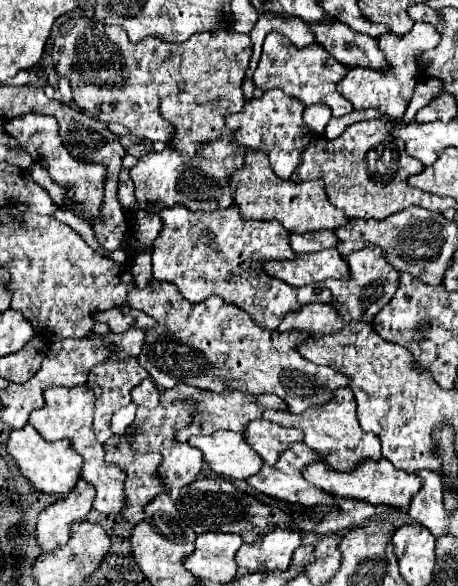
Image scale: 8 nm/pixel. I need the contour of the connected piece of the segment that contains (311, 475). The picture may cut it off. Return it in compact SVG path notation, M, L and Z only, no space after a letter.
M381 458L379 462L373 460L363 460L361 464L357 464L357 468L353 472L337 472L327 468L321 462L313 462L309 464L309 468L305 468L303 472L305 480L309 480L309 484L333 494L333 496L341 496L341 498L357 498L357 500L365 500L371 504L387 504L387 506L397 506L401 512L409 510L411 498L415 492L419 492L421 488L421 480L415 474L407 474L397 470L389 460Z

